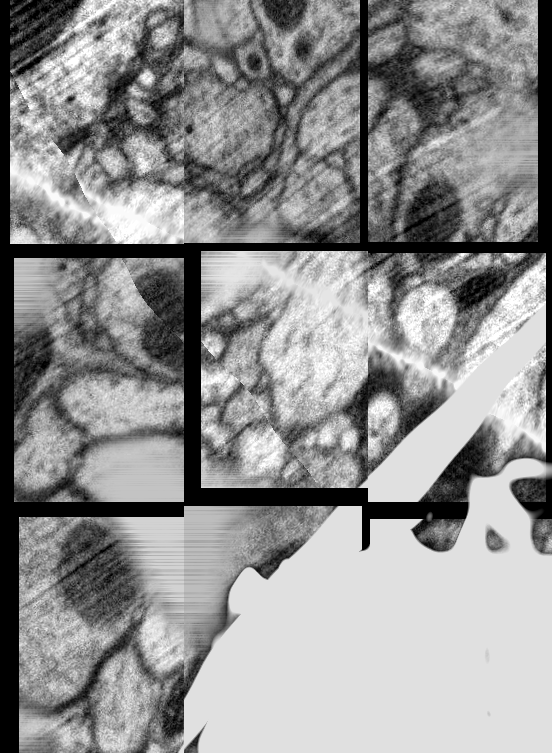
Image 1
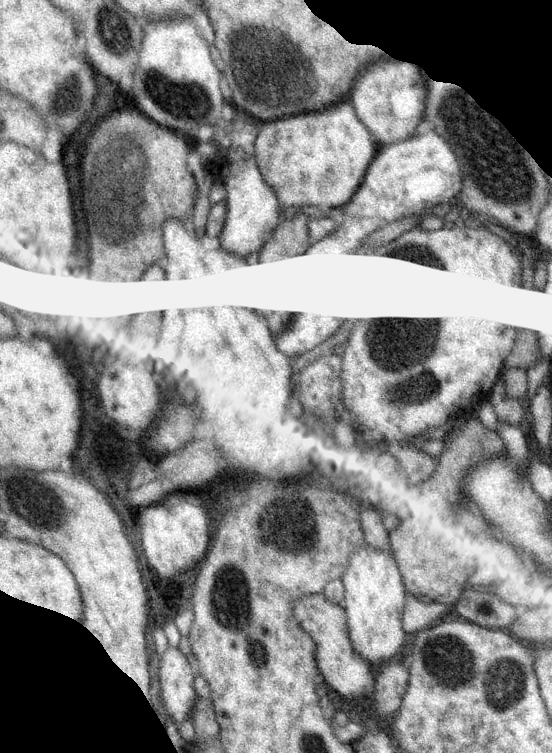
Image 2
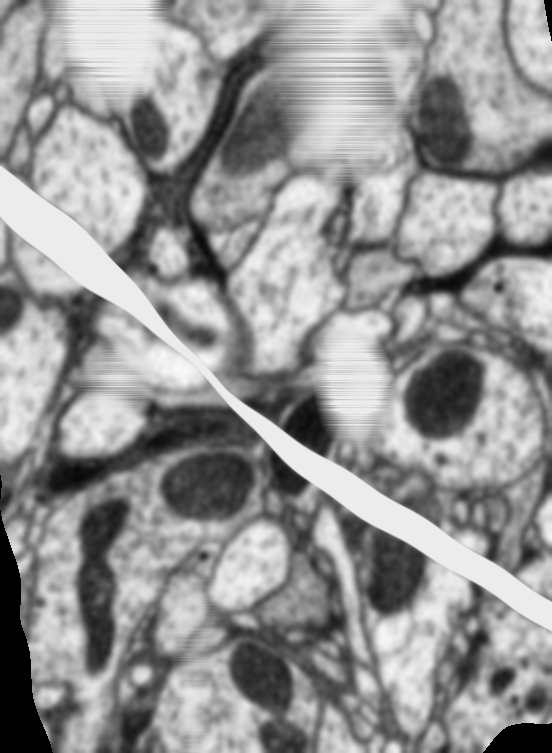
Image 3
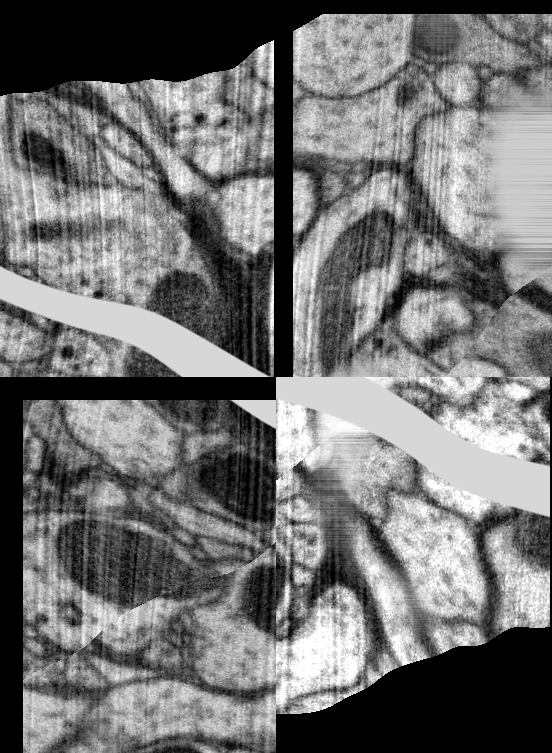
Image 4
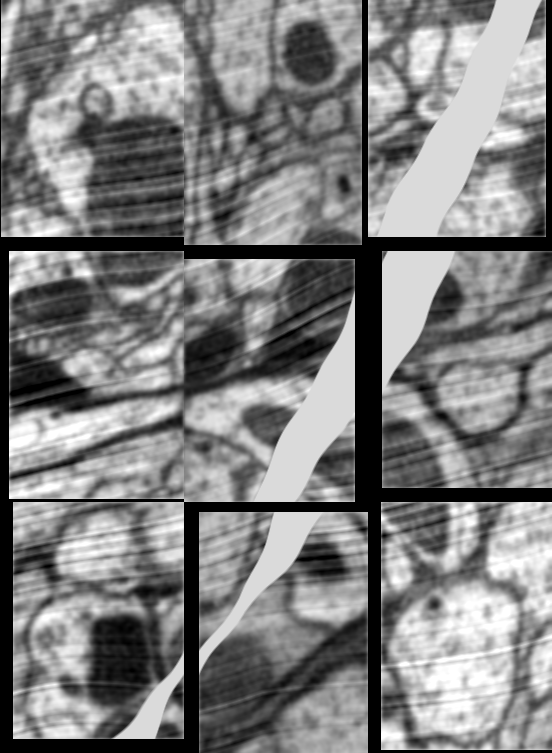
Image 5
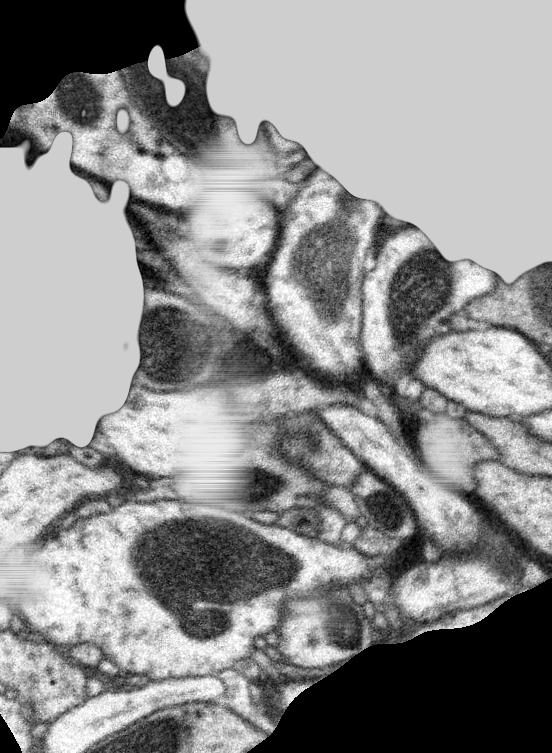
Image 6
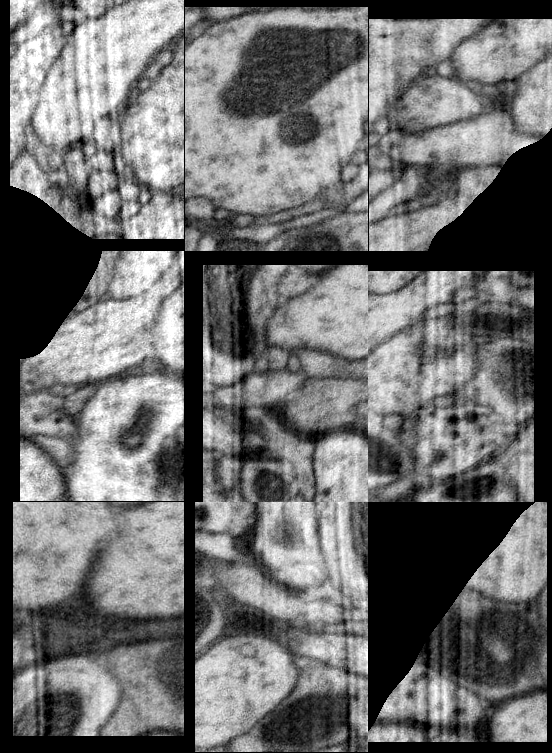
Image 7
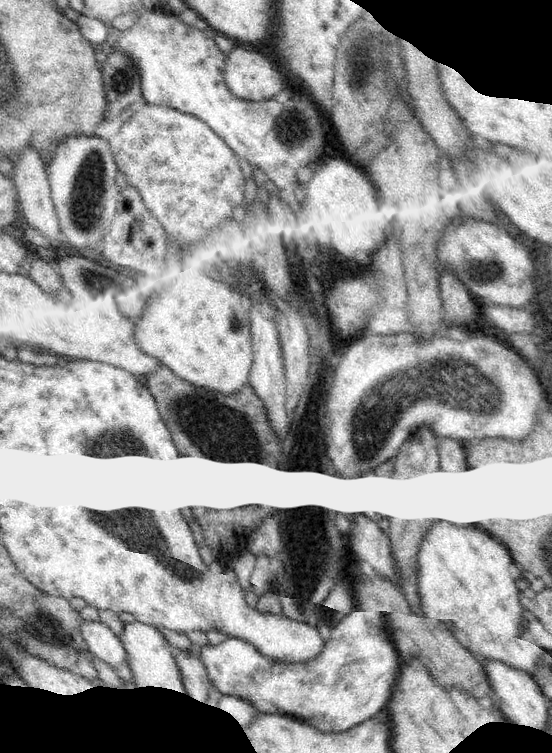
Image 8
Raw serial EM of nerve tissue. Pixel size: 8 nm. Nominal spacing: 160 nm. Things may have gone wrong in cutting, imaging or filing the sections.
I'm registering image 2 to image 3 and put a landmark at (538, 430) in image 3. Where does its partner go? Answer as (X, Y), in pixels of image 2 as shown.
(521, 247)

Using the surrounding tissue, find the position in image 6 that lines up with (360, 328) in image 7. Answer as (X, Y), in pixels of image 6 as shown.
(520, 395)

